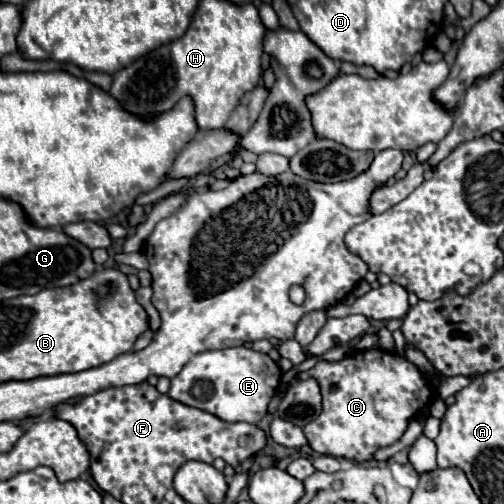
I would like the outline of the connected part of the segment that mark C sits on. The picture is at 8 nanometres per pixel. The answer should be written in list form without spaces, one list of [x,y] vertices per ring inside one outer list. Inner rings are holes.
[[[360,350],[354,354],[348,354],[346,358],[342,358],[338,362],[318,360],[310,370],[300,372],[296,376],[296,380],[308,380],[310,376],[314,376],[314,380],[318,380],[318,384],[320,384],[322,412],[318,414],[316,420],[312,420],[310,424],[304,426],[308,444],[318,454],[328,454],[328,456],[344,458],[344,460],[352,460],[352,462],[370,462],[374,458],[376,450],[396,444],[402,438],[402,434],[406,432],[408,422],[414,418],[414,414],[428,408],[436,398],[436,390],[428,384],[424,374],[412,362],[404,360],[402,356],[398,356],[394,352],[386,352],[386,350]],[[332,384],[338,386],[334,396],[330,392]]]

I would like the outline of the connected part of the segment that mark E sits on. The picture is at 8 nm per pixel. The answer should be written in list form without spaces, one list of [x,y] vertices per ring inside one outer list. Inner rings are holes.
[[[226,348],[214,352],[202,352],[190,360],[178,376],[172,378],[168,396],[200,410],[206,410],[226,422],[250,422],[258,424],[266,412],[272,396],[276,394],[282,370],[278,364],[262,352],[252,348]]]

